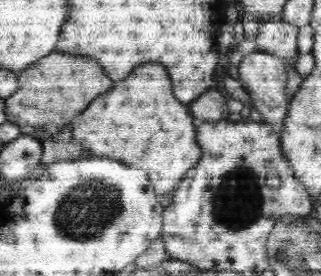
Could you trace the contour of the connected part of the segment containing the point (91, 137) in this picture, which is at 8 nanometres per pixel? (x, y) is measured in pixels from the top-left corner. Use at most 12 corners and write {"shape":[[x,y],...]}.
{"shape":[[161,64],[139,66],[71,134],[175,190],[201,158]]}

